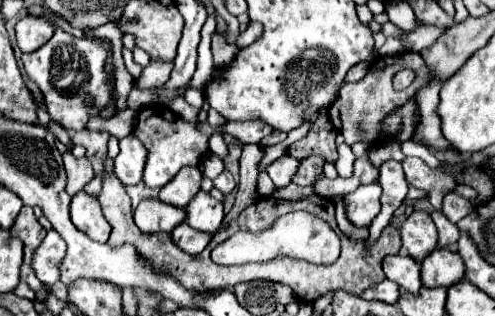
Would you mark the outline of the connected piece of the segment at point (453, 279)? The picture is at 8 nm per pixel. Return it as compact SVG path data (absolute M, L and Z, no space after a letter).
M436 249L420 263L420 275L426 287L450 287L464 279L462 257L448 249Z

